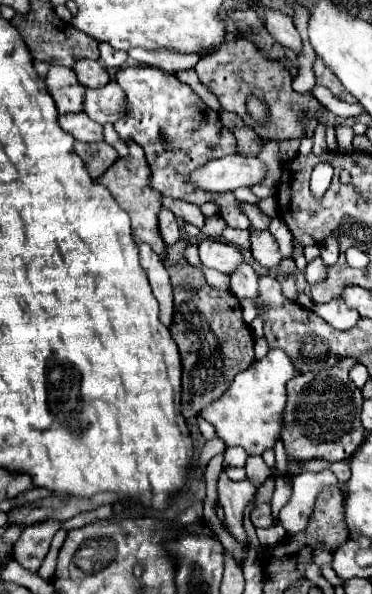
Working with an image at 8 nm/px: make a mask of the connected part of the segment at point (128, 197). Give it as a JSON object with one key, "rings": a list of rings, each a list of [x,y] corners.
{"rings":[[[128,143],[130,147],[130,157],[126,159],[118,159],[104,175],[102,179],[98,179],[98,183],[102,183],[104,187],[108,187],[108,191],[112,193],[112,197],[118,201],[118,205],[130,215],[132,219],[132,233],[134,233],[134,241],[136,243],[148,243],[158,255],[160,259],[166,257],[166,243],[160,237],[160,229],[158,229],[158,213],[160,213],[160,193],[154,193],[148,187],[150,181],[150,169],[146,165],[144,153],[140,145]]]}

